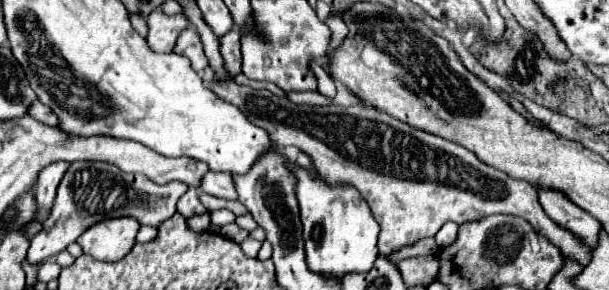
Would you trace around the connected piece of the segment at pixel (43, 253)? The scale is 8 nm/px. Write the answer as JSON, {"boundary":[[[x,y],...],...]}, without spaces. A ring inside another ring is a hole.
{"boundary":[[[76,161],[68,167],[54,201],[50,217],[42,223],[40,233],[30,241],[28,263],[40,265],[46,259],[62,253],[70,243],[74,243],[88,227],[112,217],[136,217],[140,225],[158,227],[162,221],[176,213],[176,201],[186,193],[184,183],[156,185],[144,175],[128,175],[118,167],[104,161]]]}

